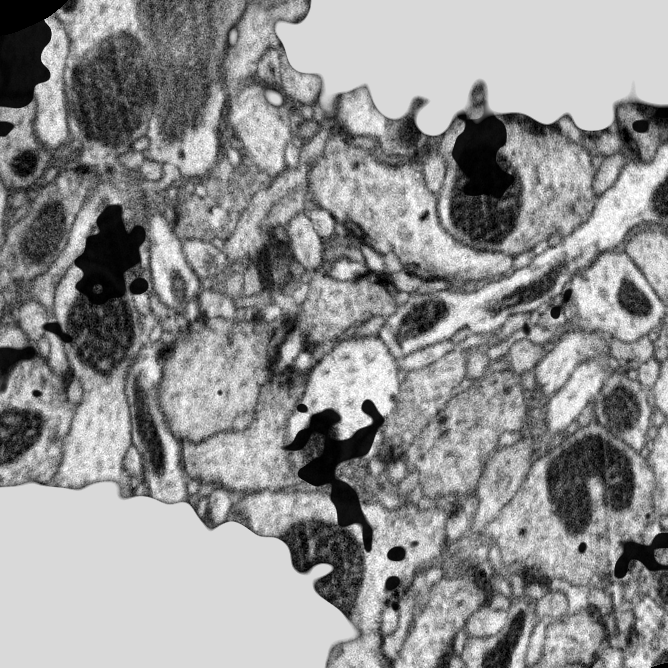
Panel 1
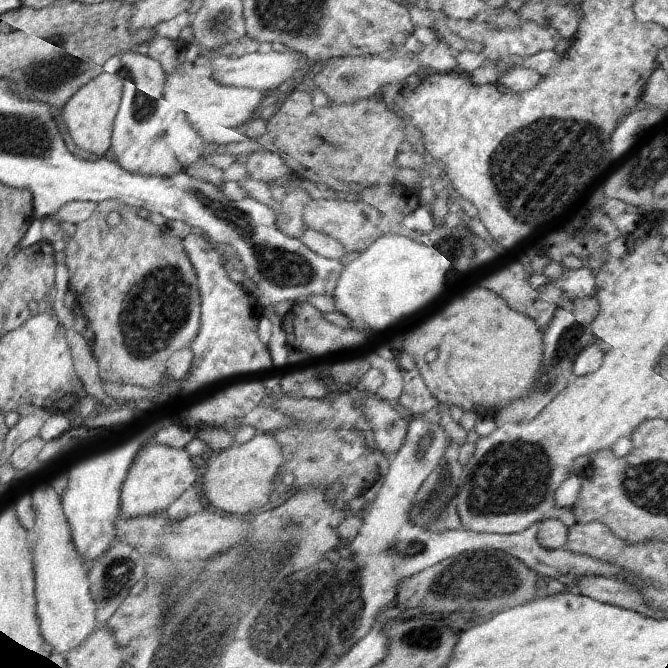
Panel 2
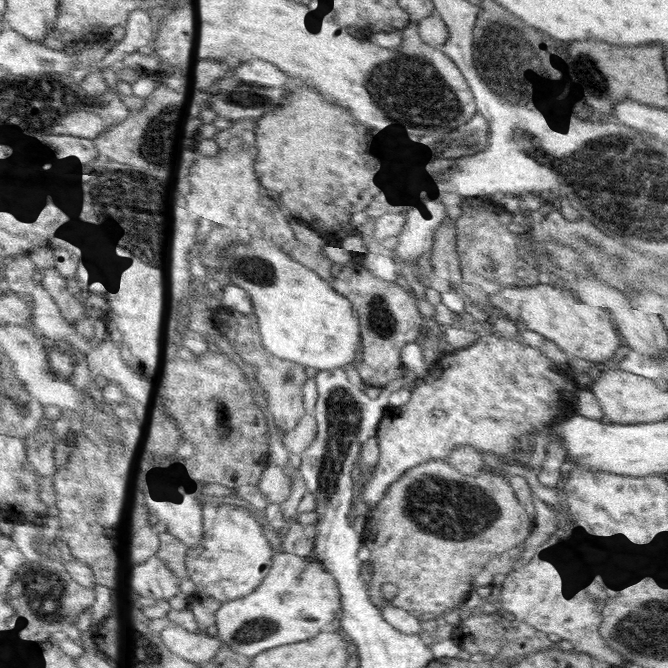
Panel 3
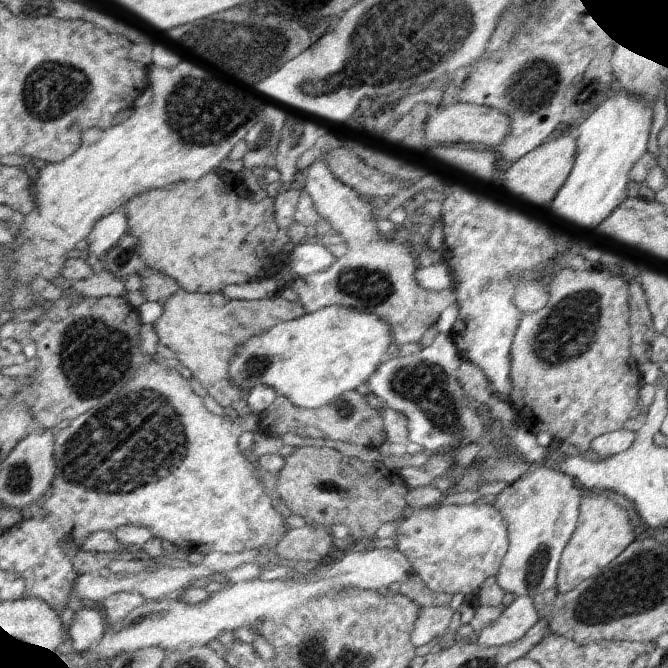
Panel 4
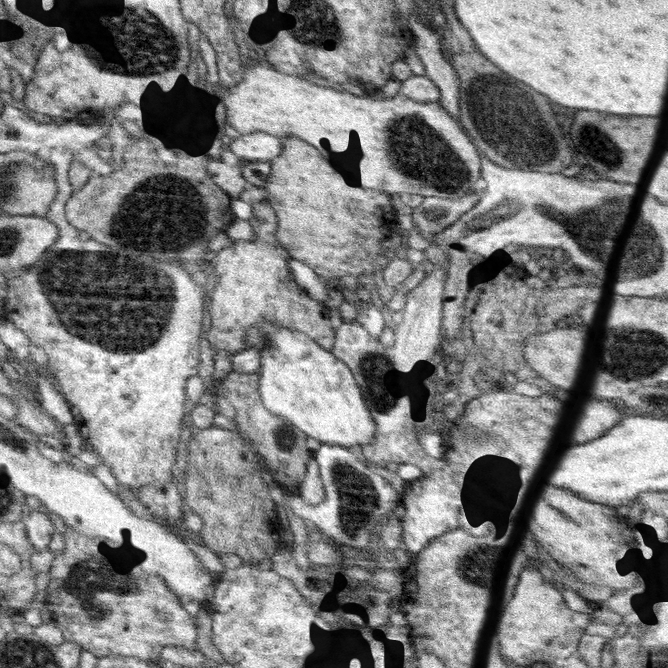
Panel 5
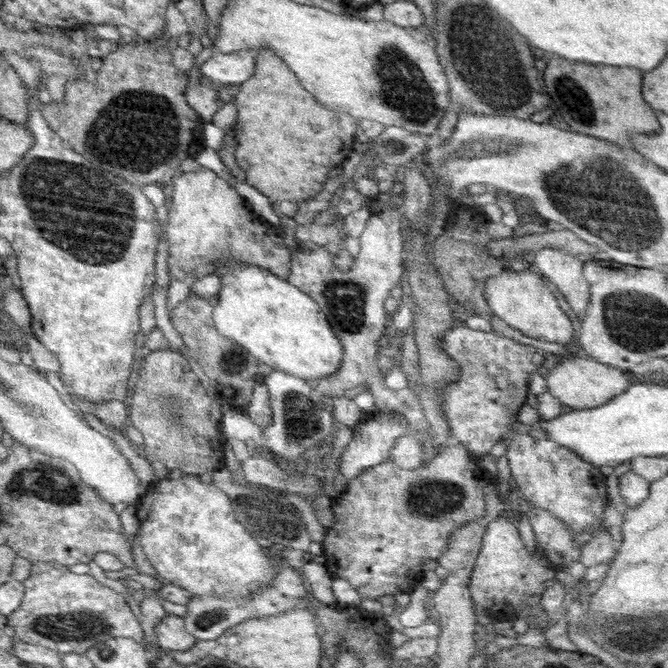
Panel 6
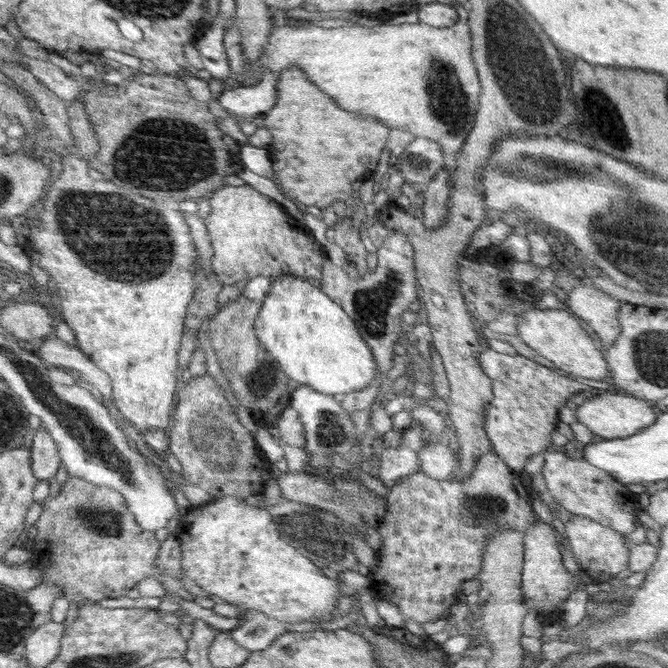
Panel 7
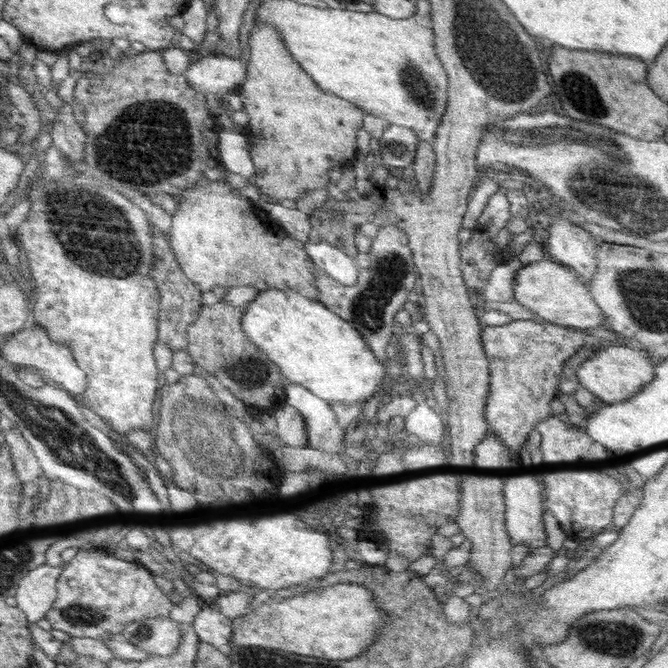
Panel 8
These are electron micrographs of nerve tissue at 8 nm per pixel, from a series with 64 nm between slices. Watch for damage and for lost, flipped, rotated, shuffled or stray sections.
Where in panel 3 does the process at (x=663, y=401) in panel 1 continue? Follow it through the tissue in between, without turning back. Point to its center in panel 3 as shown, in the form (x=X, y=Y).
(x=195, y=647)

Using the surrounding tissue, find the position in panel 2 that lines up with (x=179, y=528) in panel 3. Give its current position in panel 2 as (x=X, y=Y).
(x=254, y=63)

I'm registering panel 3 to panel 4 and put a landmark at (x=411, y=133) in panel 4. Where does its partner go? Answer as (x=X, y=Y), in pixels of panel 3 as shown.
(x=560, y=257)

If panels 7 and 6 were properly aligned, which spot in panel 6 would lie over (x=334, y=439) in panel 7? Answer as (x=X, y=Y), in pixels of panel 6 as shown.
(x=303, y=424)

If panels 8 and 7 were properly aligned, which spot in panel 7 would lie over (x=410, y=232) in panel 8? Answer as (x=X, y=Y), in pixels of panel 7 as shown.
(x=412, y=246)

